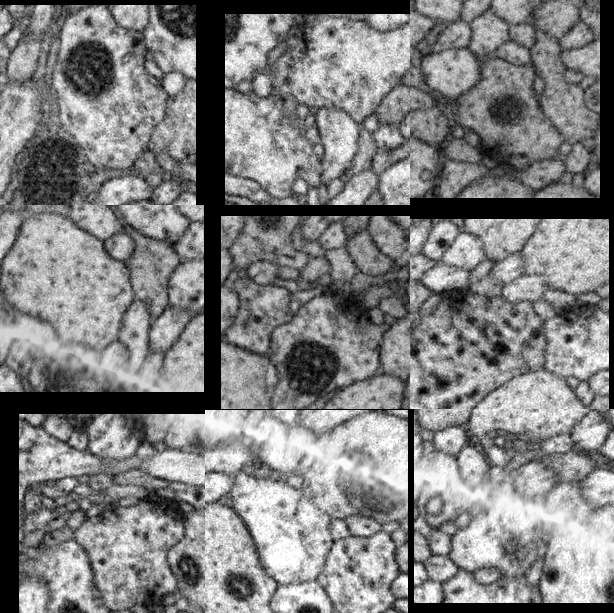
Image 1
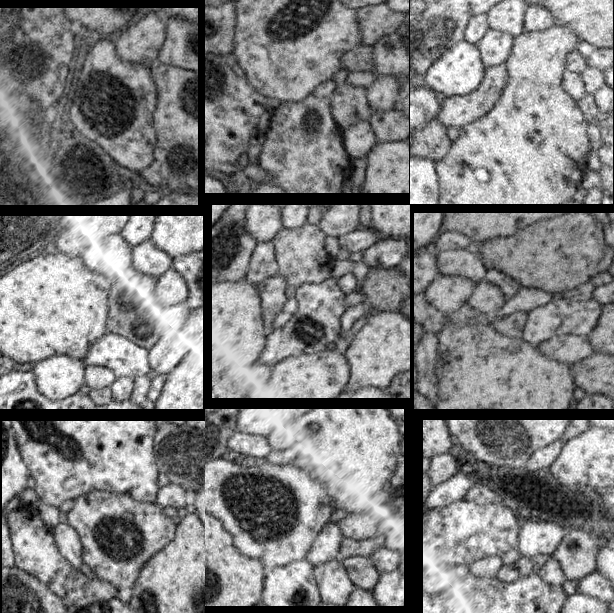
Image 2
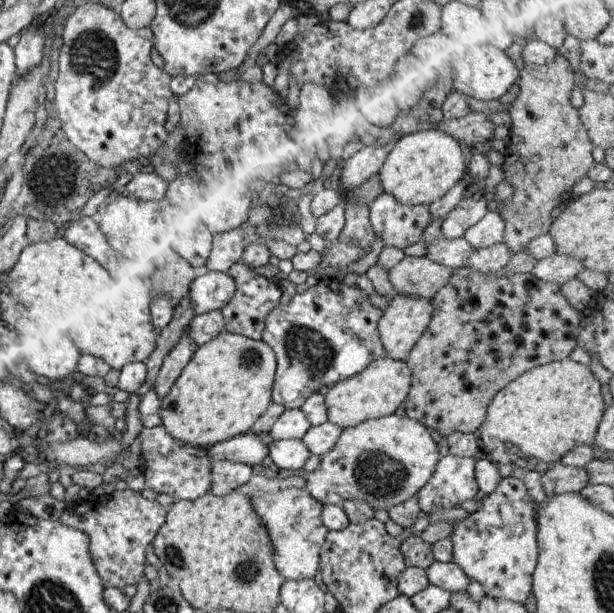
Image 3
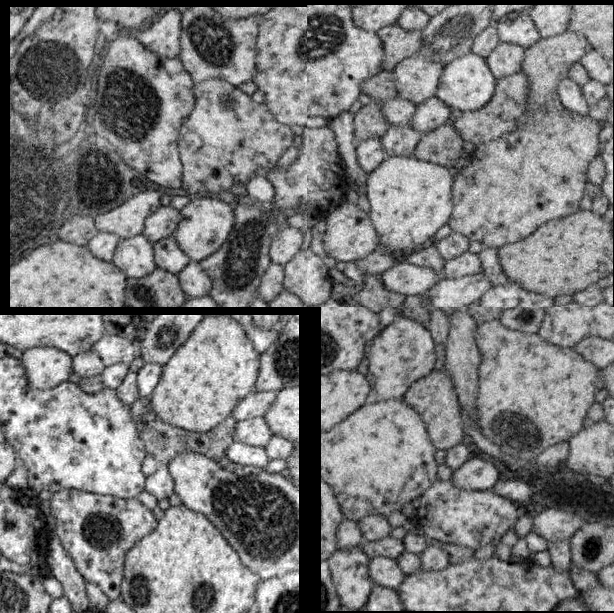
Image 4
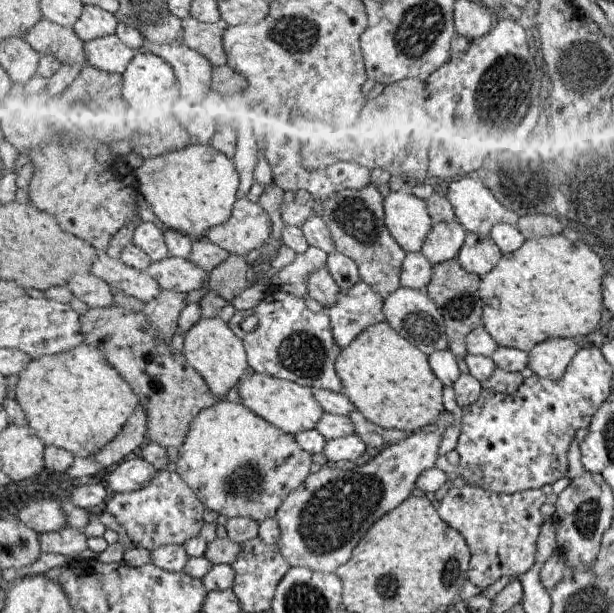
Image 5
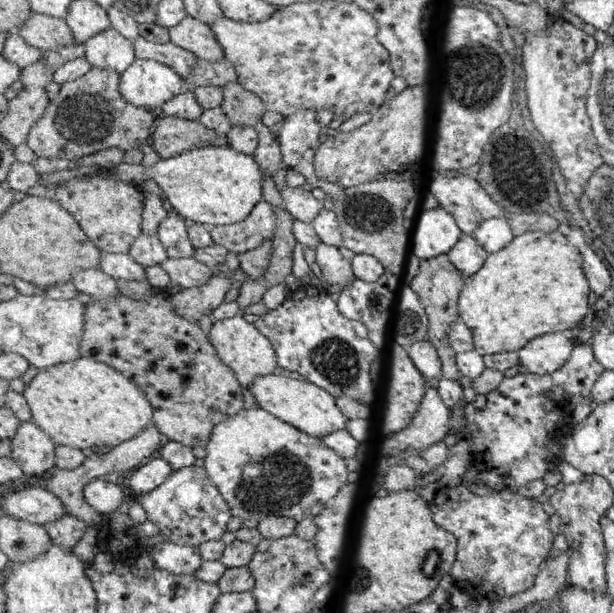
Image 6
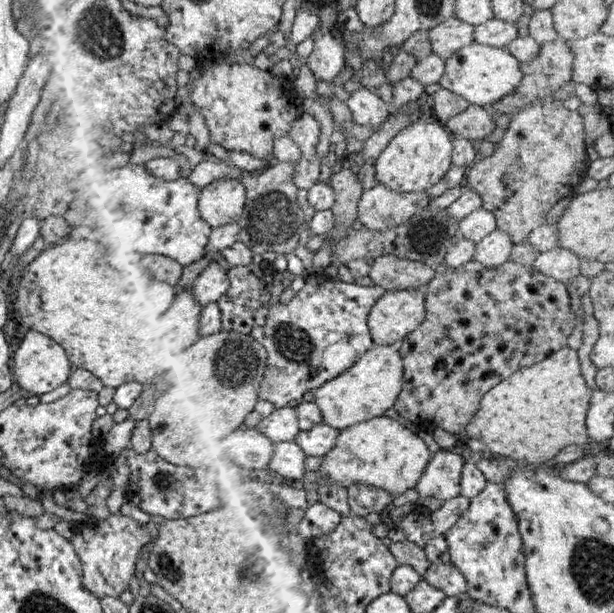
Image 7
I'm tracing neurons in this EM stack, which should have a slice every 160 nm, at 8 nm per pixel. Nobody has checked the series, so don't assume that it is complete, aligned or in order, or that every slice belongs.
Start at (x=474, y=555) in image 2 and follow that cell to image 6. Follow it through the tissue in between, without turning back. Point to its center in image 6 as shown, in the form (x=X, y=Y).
(x=188, y=509)

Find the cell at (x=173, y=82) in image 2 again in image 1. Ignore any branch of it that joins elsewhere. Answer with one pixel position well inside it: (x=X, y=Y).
(x=239, y=134)

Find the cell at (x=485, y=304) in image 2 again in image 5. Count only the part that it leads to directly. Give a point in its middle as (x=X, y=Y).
(x=87, y=288)

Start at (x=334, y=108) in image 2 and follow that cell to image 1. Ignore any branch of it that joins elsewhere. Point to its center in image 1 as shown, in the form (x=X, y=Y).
(x=397, y=104)

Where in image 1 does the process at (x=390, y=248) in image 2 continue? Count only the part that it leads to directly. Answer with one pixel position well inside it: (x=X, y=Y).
(x=443, y=278)

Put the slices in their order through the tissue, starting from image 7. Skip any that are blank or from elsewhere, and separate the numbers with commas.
7, 3, 1, 6, 5, 4, 2

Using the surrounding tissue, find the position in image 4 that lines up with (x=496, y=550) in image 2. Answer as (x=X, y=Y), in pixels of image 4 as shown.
(x=501, y=544)

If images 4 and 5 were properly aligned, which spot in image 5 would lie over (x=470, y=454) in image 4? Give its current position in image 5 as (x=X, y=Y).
(x=147, y=456)

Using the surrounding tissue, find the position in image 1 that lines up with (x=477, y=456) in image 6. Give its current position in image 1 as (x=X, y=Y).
(x=143, y=466)

